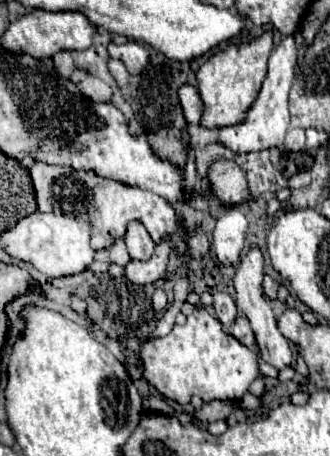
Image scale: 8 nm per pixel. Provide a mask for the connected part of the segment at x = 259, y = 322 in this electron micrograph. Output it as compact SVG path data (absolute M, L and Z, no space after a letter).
M258 248L248 250L248 254L242 258L236 274L234 274L234 288L236 288L236 306L242 310L242 314L250 320L252 330L256 334L256 342L260 346L260 354L264 358L264 362L268 362L270 366L274 366L276 370L282 370L286 366L292 366L294 362L294 348L292 344L280 334L278 326L276 326L276 318L274 312L270 308L270 302L264 298L262 294L262 268L264 268L264 260L262 260L262 252Z

